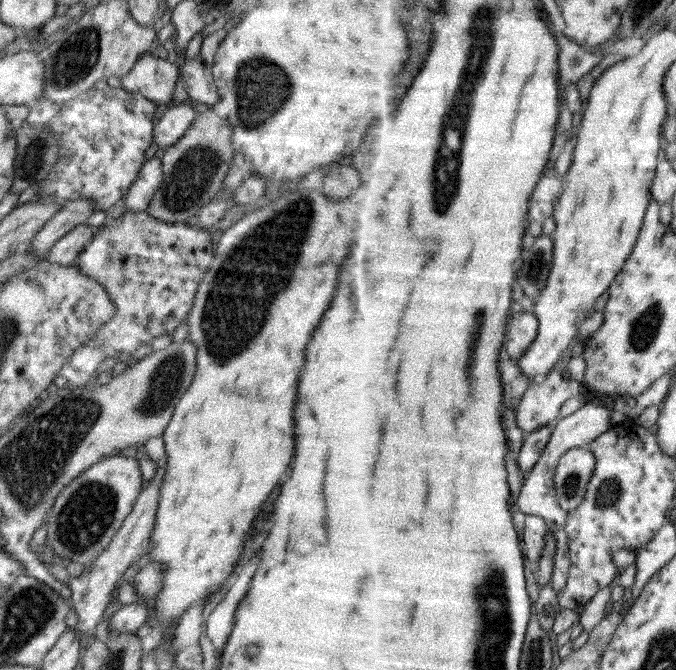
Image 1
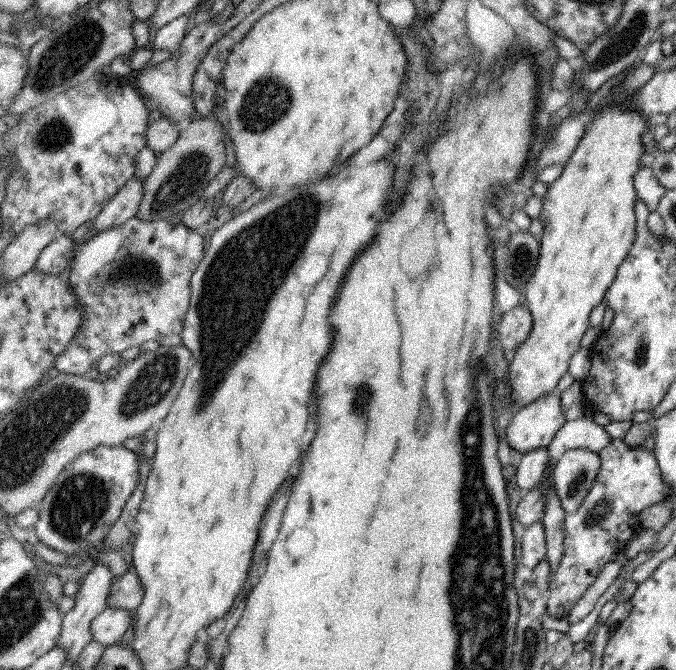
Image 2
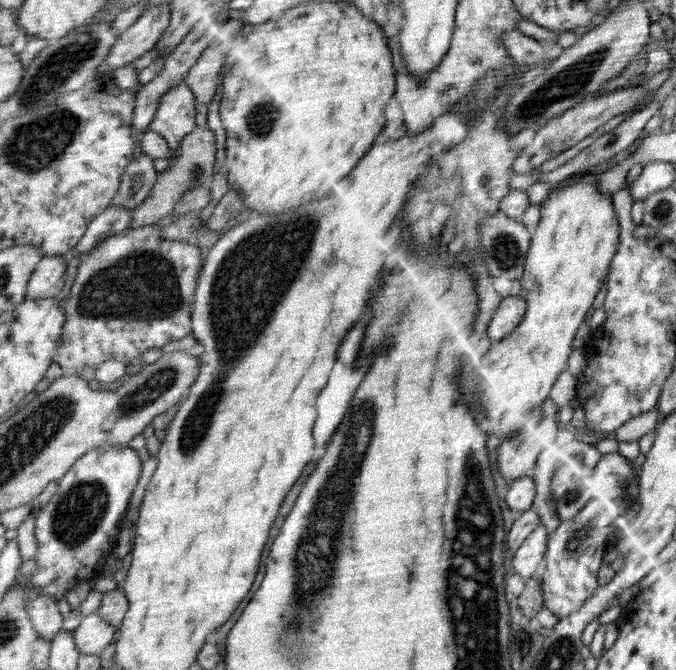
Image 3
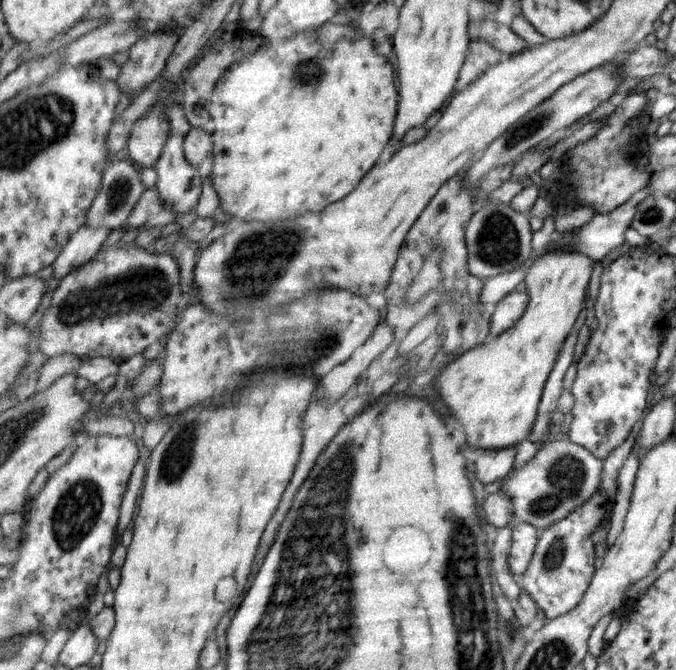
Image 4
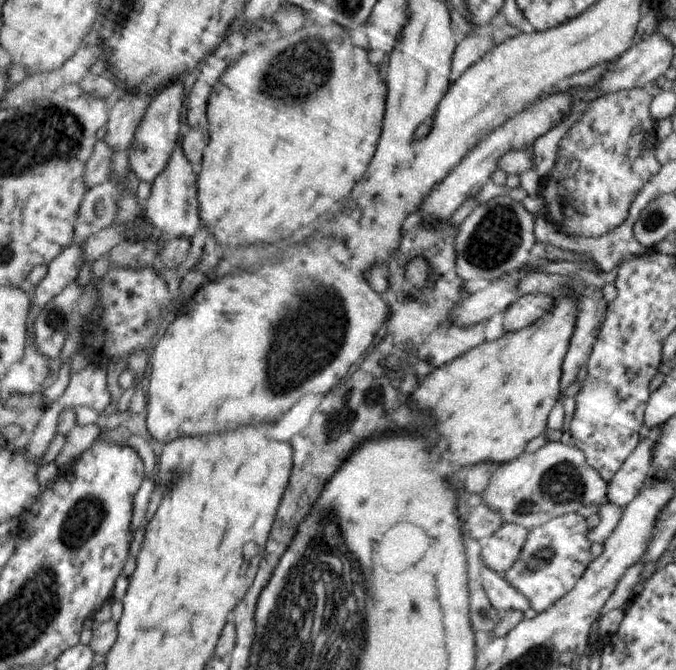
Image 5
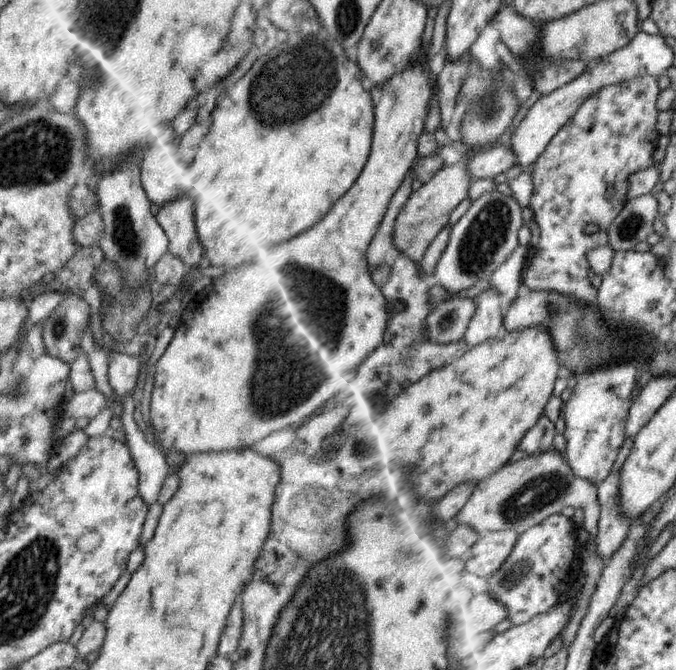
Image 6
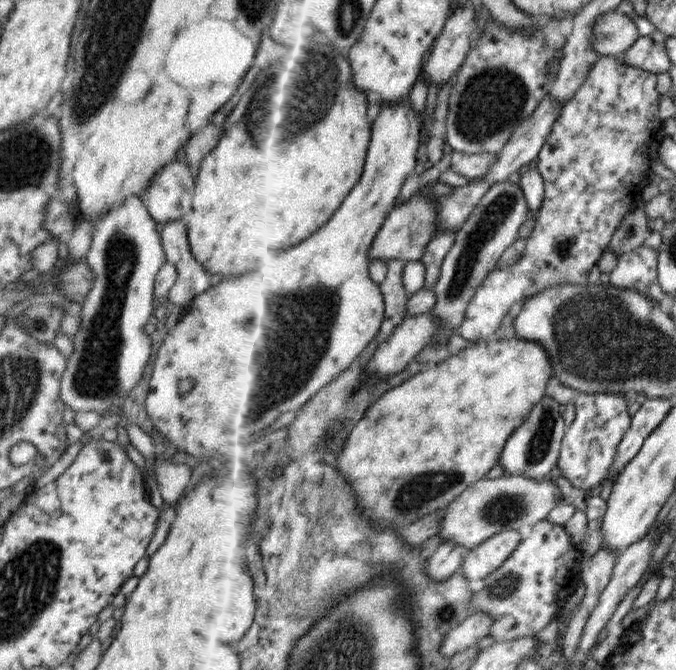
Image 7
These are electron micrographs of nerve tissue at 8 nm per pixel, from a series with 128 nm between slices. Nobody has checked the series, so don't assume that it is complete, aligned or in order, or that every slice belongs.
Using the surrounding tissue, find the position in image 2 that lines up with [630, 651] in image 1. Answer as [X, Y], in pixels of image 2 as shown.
[626, 655]

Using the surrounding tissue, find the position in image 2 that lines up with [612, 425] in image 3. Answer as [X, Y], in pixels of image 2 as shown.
[615, 429]

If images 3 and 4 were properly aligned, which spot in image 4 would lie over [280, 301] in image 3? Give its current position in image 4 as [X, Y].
[278, 291]

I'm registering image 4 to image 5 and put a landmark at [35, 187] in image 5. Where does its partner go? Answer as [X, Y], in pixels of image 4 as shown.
[33, 185]

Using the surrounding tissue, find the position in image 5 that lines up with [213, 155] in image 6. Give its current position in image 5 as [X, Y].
[215, 158]

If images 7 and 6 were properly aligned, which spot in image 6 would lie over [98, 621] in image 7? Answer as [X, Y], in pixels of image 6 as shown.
[99, 616]

